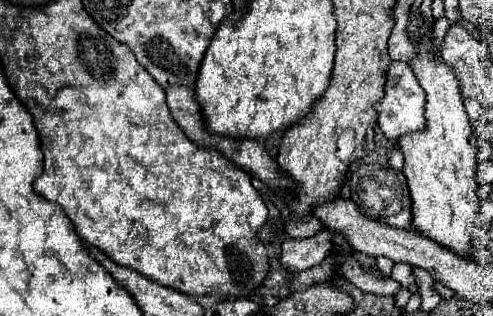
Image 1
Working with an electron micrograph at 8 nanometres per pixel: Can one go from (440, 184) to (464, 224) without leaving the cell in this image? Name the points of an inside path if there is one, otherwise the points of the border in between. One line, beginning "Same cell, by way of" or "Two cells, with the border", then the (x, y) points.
Same cell, by way of (448, 231)

